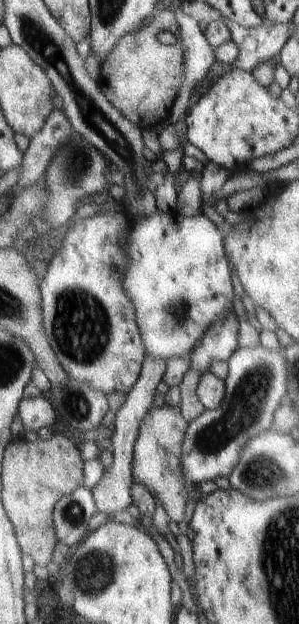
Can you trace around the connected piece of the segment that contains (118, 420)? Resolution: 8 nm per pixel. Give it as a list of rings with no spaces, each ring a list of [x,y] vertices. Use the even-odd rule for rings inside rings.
[[[146,353],[146,363],[143,365],[142,377],[139,379],[135,388],[126,395],[124,404],[116,411],[114,422],[115,429],[111,437],[113,443],[113,467],[103,475],[103,479],[93,487],[92,493],[99,512],[105,514],[123,512],[129,509],[129,505],[134,504],[132,499],[131,487],[133,487],[134,478],[132,475],[132,465],[134,461],[134,448],[140,435],[140,428],[143,425],[143,419],[151,411],[155,391],[163,382],[165,377],[166,363],[151,357]]]

